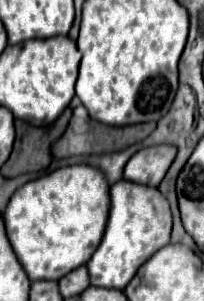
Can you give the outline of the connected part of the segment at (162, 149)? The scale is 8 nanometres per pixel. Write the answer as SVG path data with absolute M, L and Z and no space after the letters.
M166 143L140 149L128 161L128 165L124 169L124 179L158 187L168 171L168 167L172 165L174 157L176 157L176 147L166 145Z

